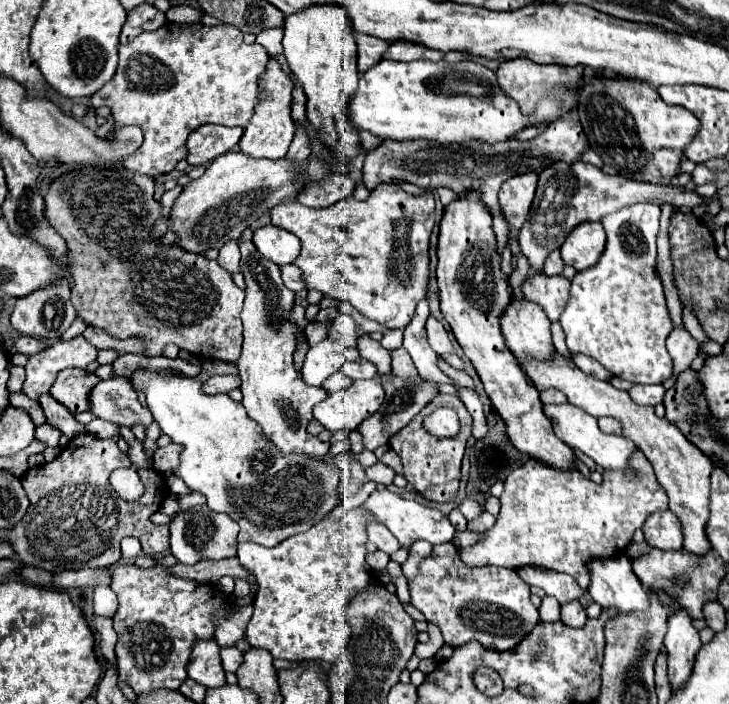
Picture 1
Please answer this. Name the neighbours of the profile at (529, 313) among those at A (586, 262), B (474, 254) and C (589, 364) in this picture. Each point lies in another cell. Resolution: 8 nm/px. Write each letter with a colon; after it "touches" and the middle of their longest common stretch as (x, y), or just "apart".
A: apart
B: touches (505, 339)
C: apart

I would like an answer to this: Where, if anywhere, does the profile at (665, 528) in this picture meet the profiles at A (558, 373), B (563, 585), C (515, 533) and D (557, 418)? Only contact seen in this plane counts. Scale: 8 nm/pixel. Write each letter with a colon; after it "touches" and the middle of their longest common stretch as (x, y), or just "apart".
A: touches (680, 525)
B: apart
C: touches (652, 514)
D: apart

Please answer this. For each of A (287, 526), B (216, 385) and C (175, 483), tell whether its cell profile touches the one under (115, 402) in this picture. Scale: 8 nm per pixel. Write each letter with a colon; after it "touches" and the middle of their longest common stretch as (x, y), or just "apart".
A: touches (132, 384)
B: apart
C: apart

